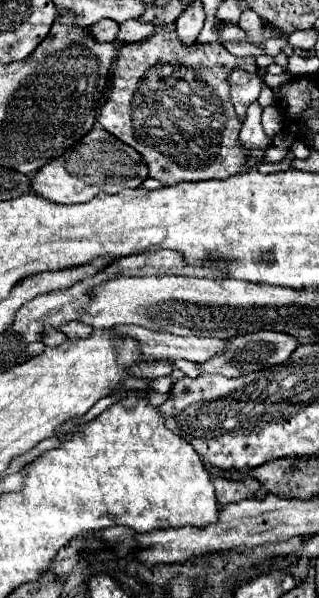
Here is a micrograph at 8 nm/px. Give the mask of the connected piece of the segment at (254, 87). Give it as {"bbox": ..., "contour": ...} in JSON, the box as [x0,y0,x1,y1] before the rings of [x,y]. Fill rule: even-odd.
{"bbox":[229,70,263,122],"contour":[[[233,70],[229,72],[229,86],[231,86],[231,104],[237,112],[237,118],[245,122],[247,116],[247,108],[257,102],[261,90],[263,90],[263,80],[259,78],[259,74],[251,74],[247,70]]]}

